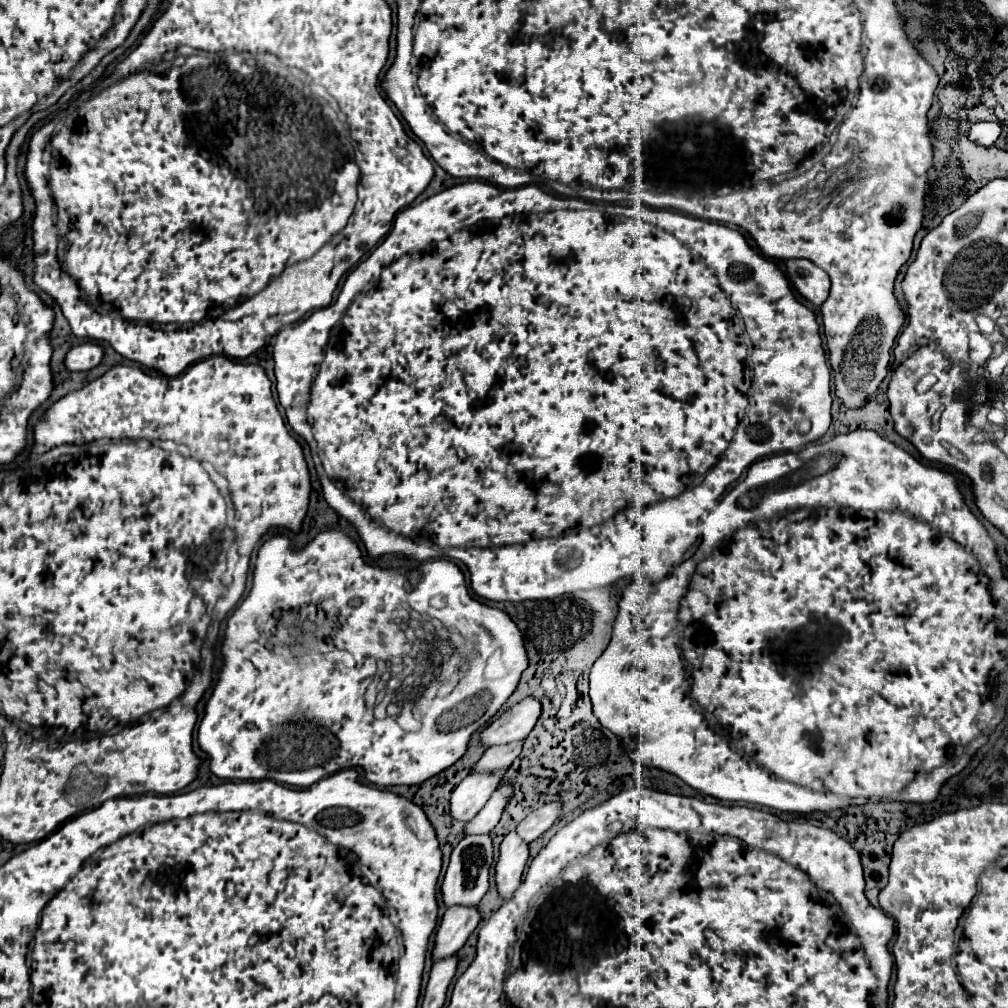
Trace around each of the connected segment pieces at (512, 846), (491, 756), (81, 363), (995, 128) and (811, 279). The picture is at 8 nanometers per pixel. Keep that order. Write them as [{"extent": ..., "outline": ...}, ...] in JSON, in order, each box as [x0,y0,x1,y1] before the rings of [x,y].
[{"extent":[496,830,528,900],"outline":[[[512,830],[500,844],[500,858],[496,864],[496,884],[504,900],[512,898],[514,890],[520,886],[522,872],[528,862],[528,844]]]},{"extent":[472,740,524,772],"outline":[[[524,740],[488,748],[484,752],[484,756],[480,758],[480,762],[476,762],[472,772],[496,772],[496,770],[508,768],[518,758],[518,754],[522,752],[522,746],[524,746]]]},{"extent":[66,342,104,372],"outline":[[[86,342],[76,348],[72,348],[66,356],[66,366],[68,370],[80,372],[80,370],[92,370],[102,362],[104,348],[96,342]]]},{"extent":[970,122,1002,146],"outline":[[[976,122],[970,128],[970,140],[982,146],[990,146],[998,140],[1000,132],[1002,132],[1000,122]]]},{"extent":[788,260,830,306],"outline":[[[788,260],[788,278],[794,288],[814,306],[820,306],[830,294],[830,276],[810,260]]]}]

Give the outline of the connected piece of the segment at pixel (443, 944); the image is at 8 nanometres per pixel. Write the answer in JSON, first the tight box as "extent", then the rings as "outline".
{"extent":[432,906,480,960],"outline":[[[450,906],[440,922],[432,958],[442,960],[444,956],[456,954],[478,924],[480,912],[476,906]]]}

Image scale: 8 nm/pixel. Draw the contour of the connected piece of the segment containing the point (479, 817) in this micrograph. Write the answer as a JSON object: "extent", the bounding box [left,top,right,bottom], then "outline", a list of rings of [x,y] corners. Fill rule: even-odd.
{"extent":[466,782,514,834],"outline":[[[506,782],[504,786],[500,786],[492,798],[488,800],[488,804],[480,810],[480,814],[476,814],[468,824],[466,824],[466,834],[470,832],[480,832],[480,834],[488,834],[500,820],[506,804],[510,802],[514,794],[514,786],[512,782]]]}

